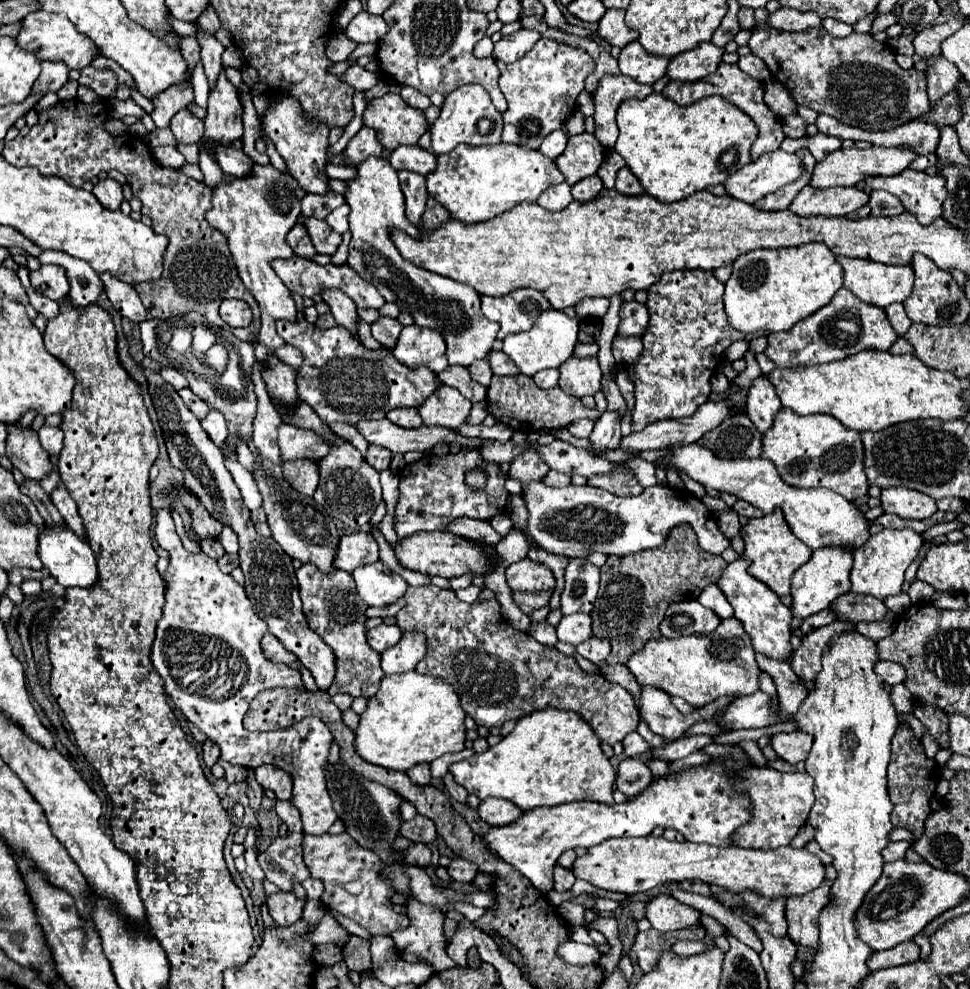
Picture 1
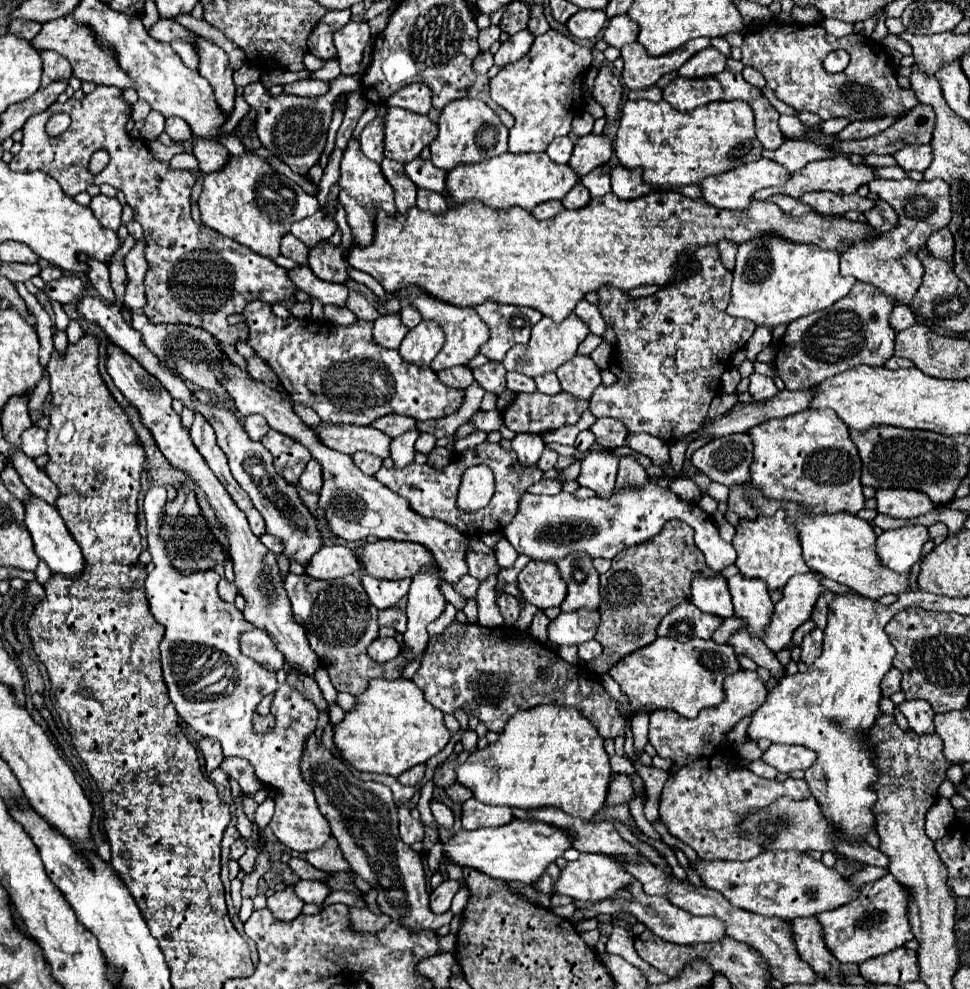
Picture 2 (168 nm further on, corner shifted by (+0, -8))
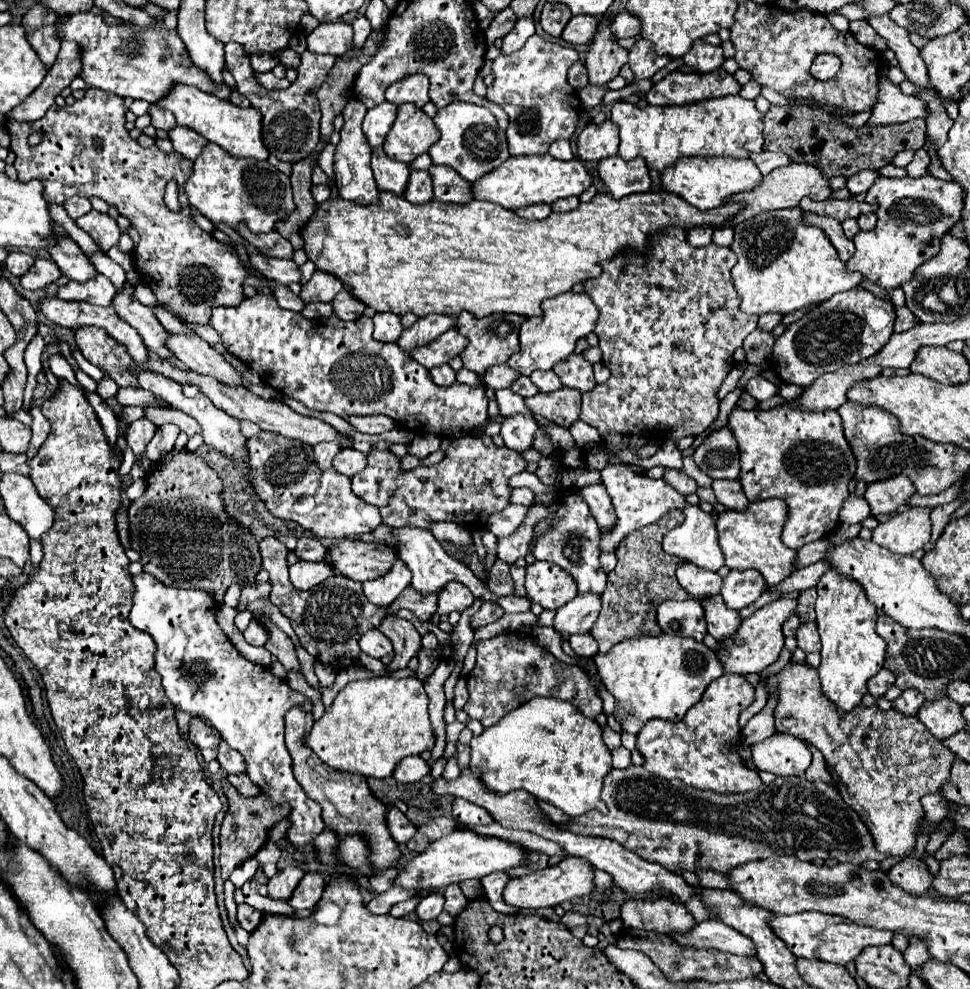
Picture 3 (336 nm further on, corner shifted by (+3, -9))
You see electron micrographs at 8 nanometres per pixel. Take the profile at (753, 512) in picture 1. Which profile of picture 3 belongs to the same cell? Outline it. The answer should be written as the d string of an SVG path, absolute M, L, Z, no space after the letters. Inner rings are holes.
M714 479L712 481L712 489L716 499L726 505L726 509L734 509L734 511L742 511L748 507L748 499L742 491L742 485L734 479Z

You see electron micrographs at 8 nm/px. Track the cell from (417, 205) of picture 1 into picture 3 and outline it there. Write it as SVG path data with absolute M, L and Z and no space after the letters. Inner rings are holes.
M372 149L372 171L374 171L374 179L380 187L380 191L390 191L396 195L402 195L408 183L408 175L410 175L410 167L406 163L398 163L390 157L386 157L384 149Z

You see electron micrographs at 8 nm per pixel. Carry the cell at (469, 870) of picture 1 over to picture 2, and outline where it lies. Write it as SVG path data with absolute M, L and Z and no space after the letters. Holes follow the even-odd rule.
M451 878L443 880L443 882L431 892L431 910L437 912L437 914L449 910L451 900L453 900L455 892L461 888L461 884L463 884L463 882L459 882L459 880L451 880Z

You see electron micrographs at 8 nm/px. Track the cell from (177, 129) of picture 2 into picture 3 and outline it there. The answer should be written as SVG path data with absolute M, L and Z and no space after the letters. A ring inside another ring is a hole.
M150 105L150 109L148 109L148 115L150 115L150 119L152 119L152 125L154 125L156 129L170 131L170 129L176 125L176 121L174 121L174 115L172 115L170 111L158 109L156 105Z

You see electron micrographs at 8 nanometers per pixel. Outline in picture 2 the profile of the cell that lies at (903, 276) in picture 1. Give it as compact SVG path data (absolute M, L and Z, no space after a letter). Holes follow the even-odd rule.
M871 180L871 194L889 202L899 214L899 224L891 234L881 234L879 238L859 242L841 254L841 274L855 276L859 282L875 286L885 296L893 298L895 304L911 304L917 288L921 286L923 266L917 260L917 250L925 246L927 238L945 228L951 220L949 184L945 180Z

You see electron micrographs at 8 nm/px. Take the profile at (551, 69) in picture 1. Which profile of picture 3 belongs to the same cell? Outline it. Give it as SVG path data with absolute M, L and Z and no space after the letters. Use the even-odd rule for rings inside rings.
M532 35L526 45L510 55L500 53L492 63L492 85L488 99L500 105L510 117L506 129L510 155L540 155L558 139L570 139L578 125L578 95L568 85L566 73L578 53L572 47L562 47L554 41Z

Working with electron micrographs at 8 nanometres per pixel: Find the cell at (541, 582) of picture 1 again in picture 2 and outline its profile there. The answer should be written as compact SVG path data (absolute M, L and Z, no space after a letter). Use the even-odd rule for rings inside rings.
M531 560L519 572L517 588L529 604L541 610L551 606L561 606L561 602L567 596L567 584L559 576L557 566L535 560Z

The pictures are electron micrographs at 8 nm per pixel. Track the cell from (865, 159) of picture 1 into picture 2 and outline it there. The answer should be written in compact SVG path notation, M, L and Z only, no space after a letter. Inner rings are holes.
M835 156L831 160L811 162L801 172L795 172L783 186L773 192L787 194L791 198L801 198L805 192L831 190L837 194L857 192L859 186L875 178L875 168L867 164L853 164L845 156Z

